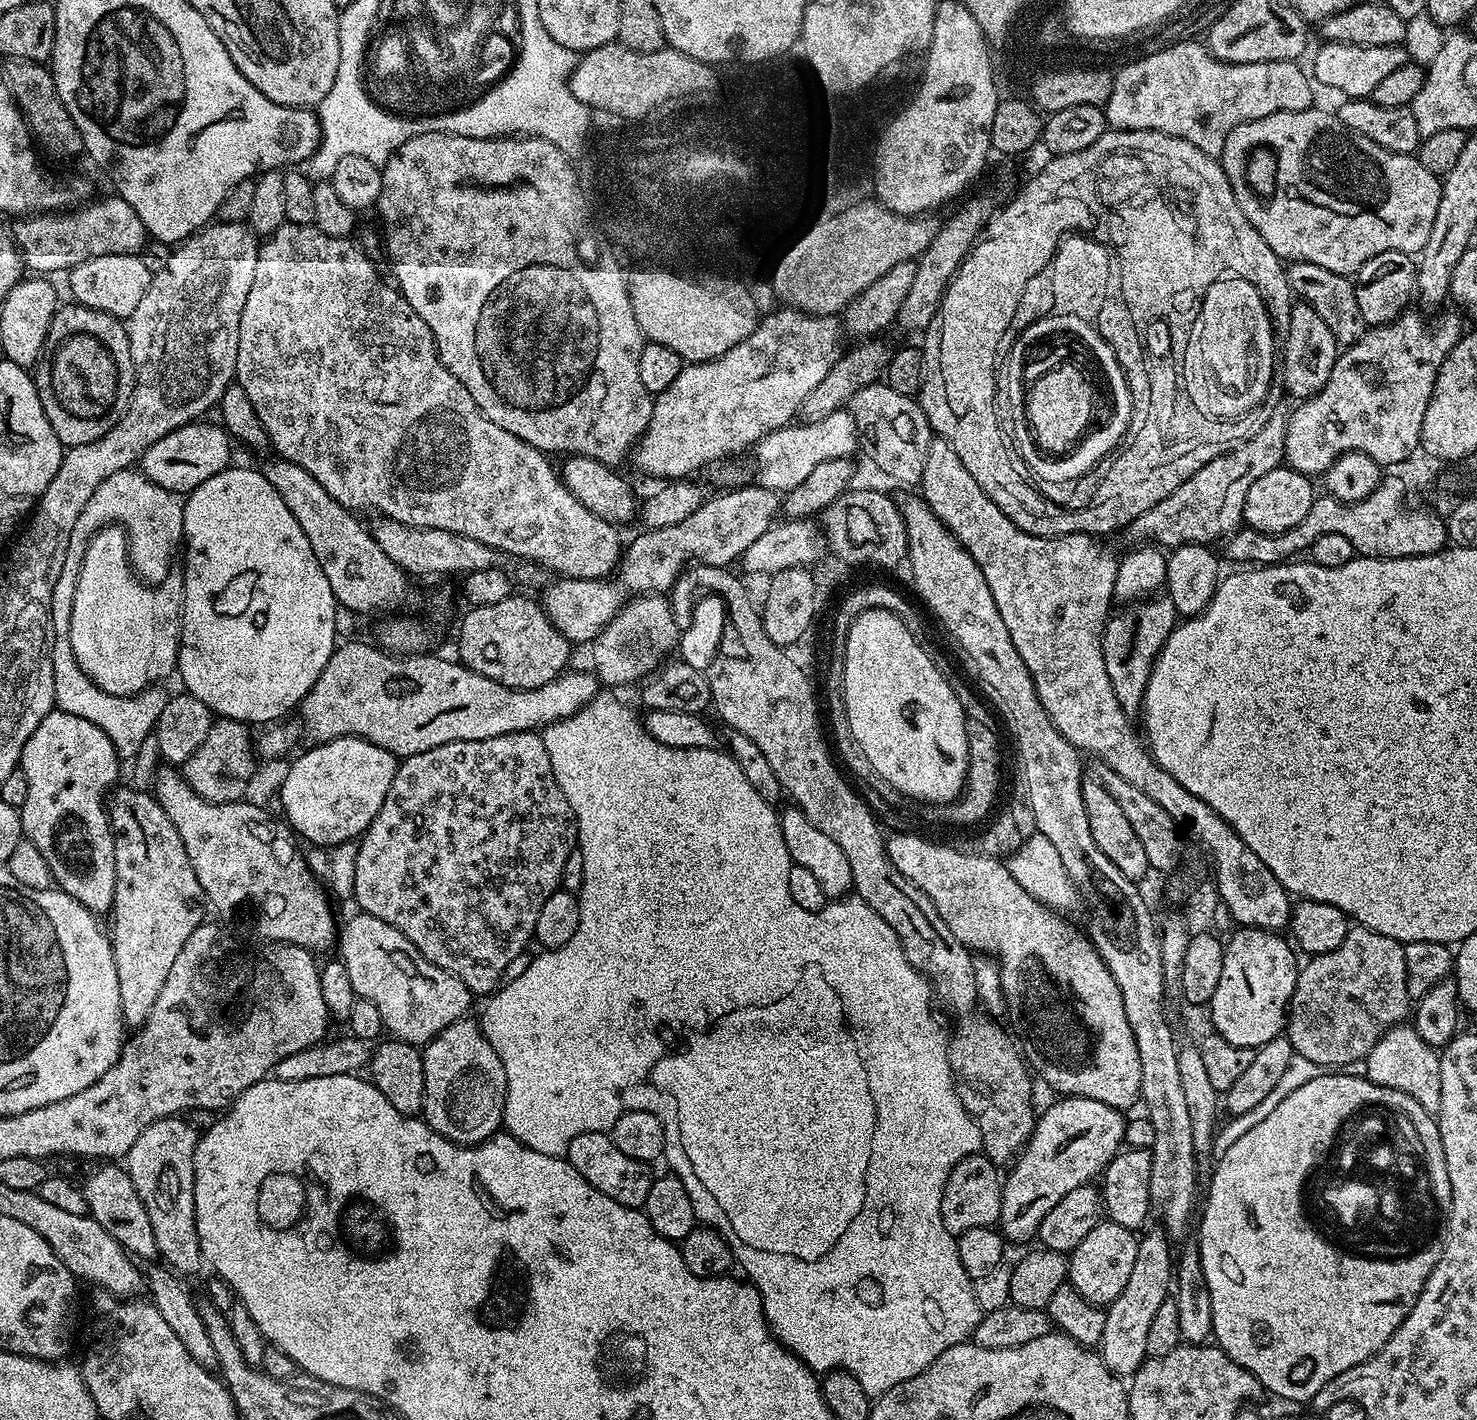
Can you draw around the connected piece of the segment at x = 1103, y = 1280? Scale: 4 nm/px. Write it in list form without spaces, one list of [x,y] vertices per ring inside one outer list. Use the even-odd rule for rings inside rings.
[[[1104,1218],[1099,1224],[1078,1242],[1078,1246],[1068,1256],[1068,1279],[1086,1302],[1097,1306],[1107,1306],[1122,1294],[1126,1282],[1130,1278],[1130,1270],[1134,1267],[1134,1254],[1138,1254],[1137,1233],[1126,1226],[1118,1226],[1113,1220]]]

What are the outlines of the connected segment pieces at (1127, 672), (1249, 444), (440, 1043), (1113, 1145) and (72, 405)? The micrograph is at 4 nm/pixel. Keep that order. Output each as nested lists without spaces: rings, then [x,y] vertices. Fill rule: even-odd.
[[[1153,594],[1143,600],[1125,603],[1109,615],[1104,625],[1104,637],[1100,639],[1102,658],[1106,662],[1106,674],[1110,674],[1110,686],[1114,686],[1114,694],[1129,718],[1143,709],[1152,663],[1177,623],[1176,607],[1167,594]]]
[[[1273,411],[1268,423],[1254,435],[1243,440],[1238,447],[1229,452],[1221,452],[1206,466],[1199,468],[1174,494],[1170,494],[1158,502],[1146,514],[1137,516],[1130,526],[1130,533],[1136,542],[1151,542],[1165,550],[1171,550],[1183,544],[1215,545],[1232,535],[1241,527],[1244,518],[1246,490],[1262,478],[1262,474],[1270,474],[1270,470],[1281,467],[1285,463],[1284,447],[1286,446],[1286,430],[1288,416]]]
[[[465,1018],[446,1026],[428,1044],[423,1045],[424,1057],[424,1106],[422,1119],[442,1138],[455,1144],[479,1146],[501,1131],[504,1123],[504,1103],[506,1102],[506,1070],[502,1070],[502,1058],[490,1046],[475,1019]]]
[[[1085,1096],[1056,1098],[1036,1118],[1028,1143],[1020,1149],[1002,1180],[1002,1210],[998,1221],[1005,1241],[1020,1244],[1037,1235],[1042,1218],[1078,1186],[1095,1181],[1125,1143],[1126,1116],[1121,1109]]]
[[[75,302],[57,307],[34,379],[42,410],[46,410],[61,444],[85,444],[102,438],[128,409],[136,385],[127,327],[117,317]]]

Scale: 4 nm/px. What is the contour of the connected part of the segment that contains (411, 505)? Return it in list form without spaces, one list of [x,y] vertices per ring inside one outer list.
[[[285,222],[260,244],[258,266],[254,266],[254,283],[250,286],[250,294],[246,294],[246,306],[242,306],[242,322],[238,322],[235,383],[246,390],[246,398],[250,398],[250,406],[254,406],[254,414],[258,414],[266,430],[269,445],[273,449],[276,447],[275,455],[314,474],[314,478],[322,482],[323,489],[326,494],[330,494],[330,498],[334,498],[334,502],[344,508],[351,508],[357,514],[364,514],[367,508],[377,508],[381,517],[397,520],[411,528],[450,530],[454,534],[486,542],[486,546],[497,548],[502,554],[508,555],[509,552],[520,560],[535,560],[549,573],[564,578],[602,580],[611,577],[622,559],[622,540],[620,544],[617,525],[607,524],[598,518],[598,514],[586,510],[586,506],[582,506],[582,502],[570,494],[557,469],[556,472],[552,469],[548,461],[551,459],[545,453],[522,442],[522,438],[502,430],[502,426],[494,426],[494,422],[482,414],[474,398],[470,398],[470,390],[466,390],[466,386],[462,386],[462,382],[458,382],[458,378],[454,378],[454,374],[450,374],[450,370],[446,370],[440,361],[430,326],[426,326],[426,322],[414,314],[414,306],[406,302],[399,290],[380,277],[379,270],[368,257],[371,255],[359,243],[352,243],[349,238],[330,238],[330,234],[322,234],[322,230],[318,230],[313,223]]]

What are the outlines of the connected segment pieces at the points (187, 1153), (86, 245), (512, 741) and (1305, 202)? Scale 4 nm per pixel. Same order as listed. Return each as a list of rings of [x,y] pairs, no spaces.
[[[167,1116],[146,1126],[146,1130],[142,1130],[142,1134],[138,1134],[138,1142],[134,1142],[134,1146],[130,1146],[126,1157],[130,1182],[134,1182],[134,1190],[138,1190],[138,1198],[142,1198],[142,1206],[146,1206],[146,1214],[150,1214],[150,1226],[154,1226],[154,1238],[159,1259],[173,1272],[184,1278],[189,1278],[188,1276],[194,1275],[199,1268],[202,1268],[196,1207],[194,1206],[194,1150],[197,1139],[198,1132],[195,1132],[184,1121],[184,1118]]]
[[[109,194],[105,200],[94,200],[71,210],[29,214],[11,225],[12,241],[29,273],[64,274],[90,258],[104,254],[135,256],[144,250],[150,237],[142,218],[134,214],[134,206],[115,194]]]
[[[536,730],[502,734],[498,738],[485,740],[446,742],[446,746],[434,746],[434,750],[403,757],[394,774],[394,782],[390,782],[390,790],[386,790],[382,810],[378,810],[374,822],[370,822],[363,836],[359,837],[358,845],[353,886],[357,909],[370,913],[374,918],[382,918],[382,922],[390,922],[394,930],[402,930],[402,934],[406,934],[406,938],[410,938],[410,942],[414,942],[416,949],[430,962],[434,962],[434,966],[454,974],[454,978],[462,981],[480,998],[487,997],[500,987],[501,976],[507,966],[514,958],[526,952],[528,943],[533,943],[538,913],[546,898],[550,898],[550,894],[561,887],[560,879],[564,873],[566,858],[570,858],[570,854],[578,848],[576,816],[572,813],[570,802],[566,802],[566,794],[562,794],[554,778],[543,735]]]
[[[1313,106],[1306,110],[1290,110],[1289,112],[1275,112],[1266,118],[1258,118],[1250,122],[1242,122],[1230,130],[1230,134],[1224,143],[1224,149],[1219,158],[1226,158],[1222,165],[1224,170],[1234,168],[1234,176],[1240,176],[1240,170],[1248,172],[1248,178],[1252,180],[1252,188],[1258,194],[1258,200],[1236,200],[1250,226],[1274,250],[1274,254],[1279,256],[1281,261],[1295,262],[1298,260],[1310,261],[1314,266],[1322,266],[1322,270],[1334,270],[1334,274],[1355,277],[1357,270],[1374,254],[1382,254],[1390,250],[1398,250],[1409,254],[1418,254],[1426,246],[1426,238],[1430,238],[1430,230],[1434,226],[1434,214],[1438,214],[1438,198],[1440,196],[1441,177],[1435,176],[1415,155],[1406,152],[1388,152],[1382,146],[1378,146],[1370,138],[1350,130],[1341,122],[1339,115],[1323,112],[1319,106]]]

